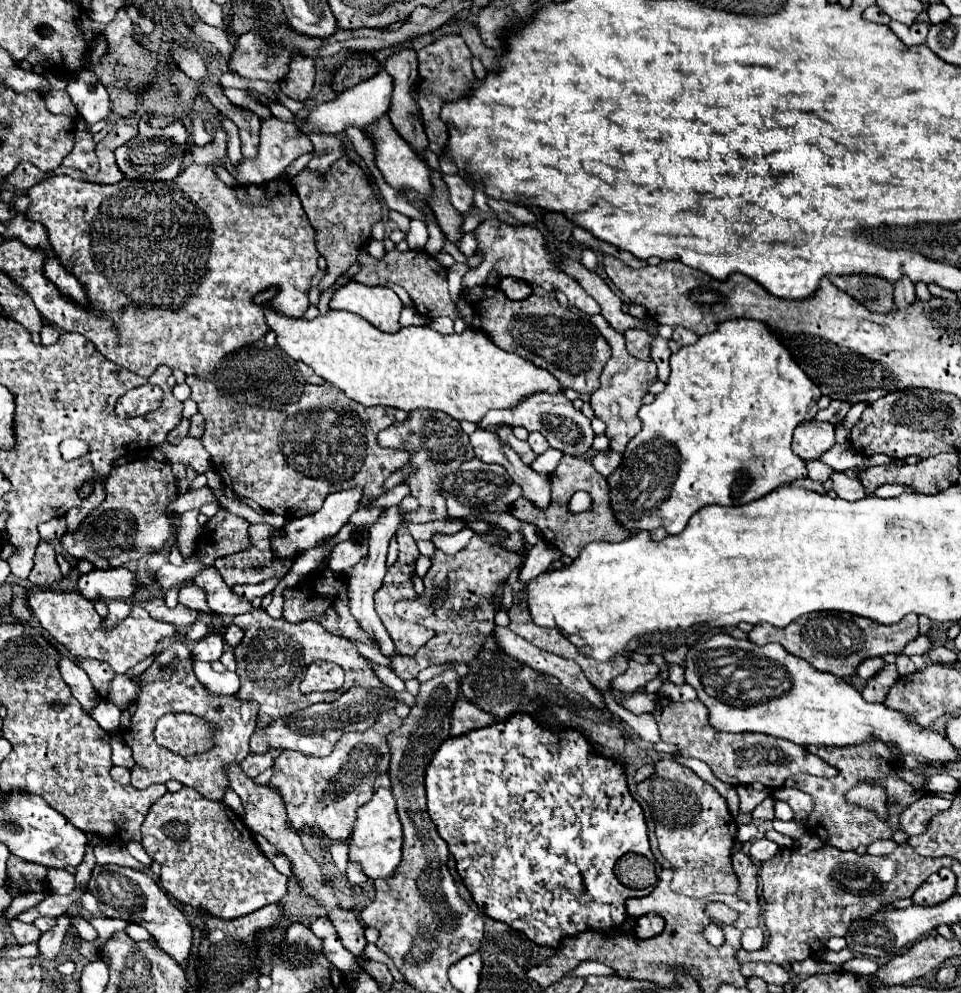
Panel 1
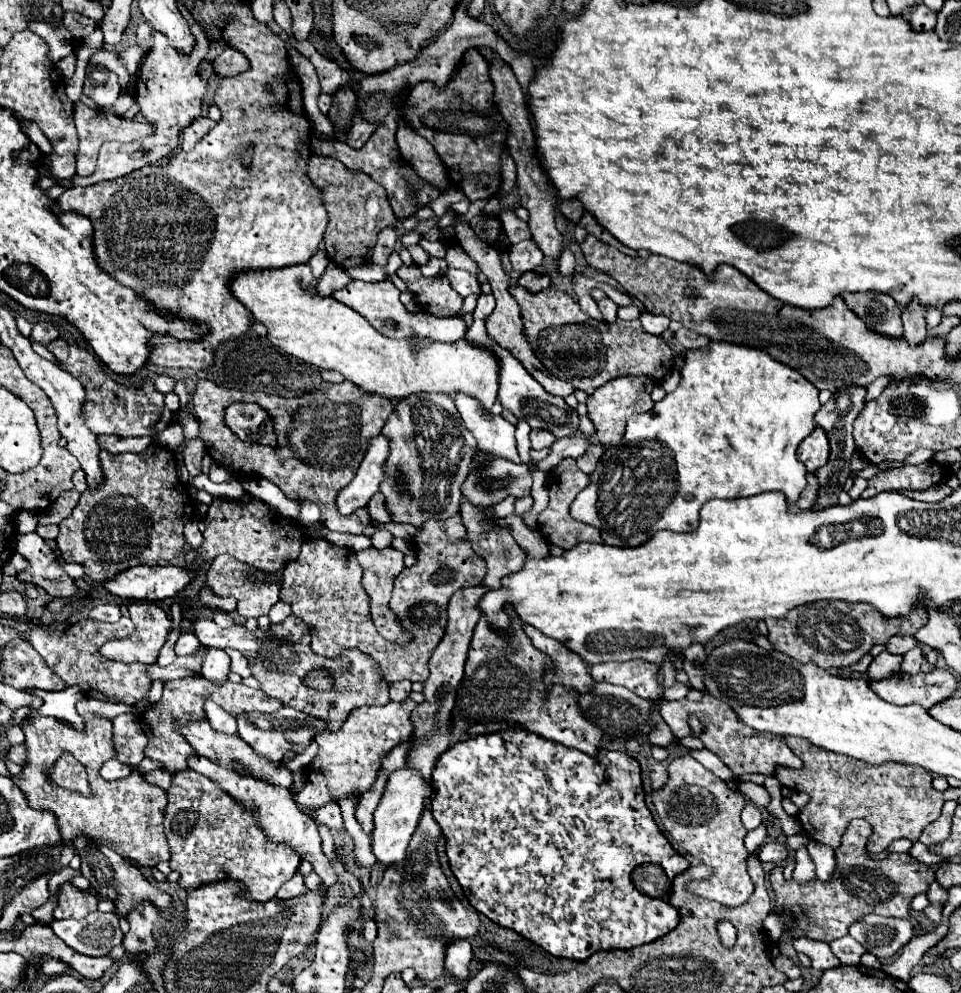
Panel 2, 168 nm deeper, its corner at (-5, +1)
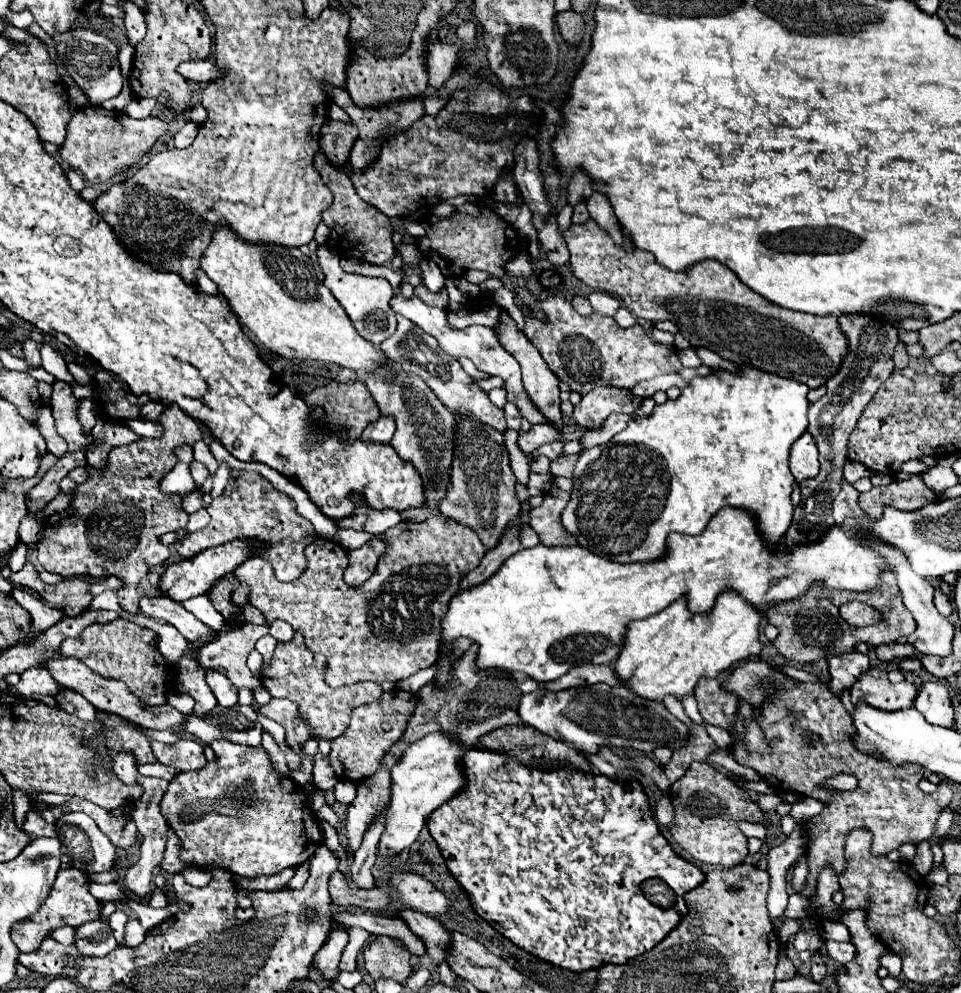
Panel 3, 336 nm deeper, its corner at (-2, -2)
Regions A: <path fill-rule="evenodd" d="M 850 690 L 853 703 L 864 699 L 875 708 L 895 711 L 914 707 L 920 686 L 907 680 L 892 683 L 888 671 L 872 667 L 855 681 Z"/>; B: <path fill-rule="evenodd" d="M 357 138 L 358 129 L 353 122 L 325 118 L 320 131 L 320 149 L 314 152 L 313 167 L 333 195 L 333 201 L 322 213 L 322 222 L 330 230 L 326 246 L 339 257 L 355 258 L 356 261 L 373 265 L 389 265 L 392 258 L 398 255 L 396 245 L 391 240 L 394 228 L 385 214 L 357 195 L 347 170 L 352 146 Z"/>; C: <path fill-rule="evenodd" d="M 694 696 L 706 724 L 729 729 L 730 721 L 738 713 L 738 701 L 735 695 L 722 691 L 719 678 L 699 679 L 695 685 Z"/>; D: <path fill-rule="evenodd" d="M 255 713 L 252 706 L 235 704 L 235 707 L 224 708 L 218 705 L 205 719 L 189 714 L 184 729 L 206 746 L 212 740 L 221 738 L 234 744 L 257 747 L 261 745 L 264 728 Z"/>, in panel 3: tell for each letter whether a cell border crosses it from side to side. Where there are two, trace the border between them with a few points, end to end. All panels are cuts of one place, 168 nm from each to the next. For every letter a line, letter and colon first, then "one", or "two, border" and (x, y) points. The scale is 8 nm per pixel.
A: one
B: two, border (320, 149), (334, 164), (346, 169)
C: one
D: one

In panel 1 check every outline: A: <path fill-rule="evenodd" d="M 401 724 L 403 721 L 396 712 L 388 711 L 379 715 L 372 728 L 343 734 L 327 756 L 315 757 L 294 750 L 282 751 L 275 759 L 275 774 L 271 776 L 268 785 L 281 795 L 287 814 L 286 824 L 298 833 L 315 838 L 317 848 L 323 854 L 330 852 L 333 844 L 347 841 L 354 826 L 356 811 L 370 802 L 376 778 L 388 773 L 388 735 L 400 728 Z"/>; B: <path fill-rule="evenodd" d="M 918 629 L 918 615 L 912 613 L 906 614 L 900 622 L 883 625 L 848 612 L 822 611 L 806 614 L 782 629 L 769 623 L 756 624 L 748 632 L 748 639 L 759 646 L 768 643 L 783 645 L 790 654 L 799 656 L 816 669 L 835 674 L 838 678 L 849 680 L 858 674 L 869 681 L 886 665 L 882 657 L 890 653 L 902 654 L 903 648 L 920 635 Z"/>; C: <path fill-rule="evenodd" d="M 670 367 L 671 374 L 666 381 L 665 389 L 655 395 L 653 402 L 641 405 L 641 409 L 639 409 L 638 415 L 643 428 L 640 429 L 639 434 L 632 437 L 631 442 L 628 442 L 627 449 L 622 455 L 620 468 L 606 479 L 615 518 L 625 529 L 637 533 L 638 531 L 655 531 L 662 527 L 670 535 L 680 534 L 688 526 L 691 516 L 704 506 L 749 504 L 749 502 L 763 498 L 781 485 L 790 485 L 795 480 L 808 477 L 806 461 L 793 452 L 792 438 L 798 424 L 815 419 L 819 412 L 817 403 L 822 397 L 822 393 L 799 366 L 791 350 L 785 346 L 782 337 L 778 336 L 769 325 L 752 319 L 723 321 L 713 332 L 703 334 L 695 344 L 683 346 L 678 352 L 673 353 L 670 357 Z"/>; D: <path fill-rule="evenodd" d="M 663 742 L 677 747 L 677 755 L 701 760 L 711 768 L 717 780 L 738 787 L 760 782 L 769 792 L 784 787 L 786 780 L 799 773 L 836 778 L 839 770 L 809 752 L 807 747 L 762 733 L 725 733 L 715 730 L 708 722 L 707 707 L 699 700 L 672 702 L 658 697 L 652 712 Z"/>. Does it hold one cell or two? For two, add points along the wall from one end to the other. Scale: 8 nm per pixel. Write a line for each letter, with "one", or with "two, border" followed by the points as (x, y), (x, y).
A: one
B: two, border (881, 657), (868, 657), (856, 668), (857, 673)
C: one
D: one

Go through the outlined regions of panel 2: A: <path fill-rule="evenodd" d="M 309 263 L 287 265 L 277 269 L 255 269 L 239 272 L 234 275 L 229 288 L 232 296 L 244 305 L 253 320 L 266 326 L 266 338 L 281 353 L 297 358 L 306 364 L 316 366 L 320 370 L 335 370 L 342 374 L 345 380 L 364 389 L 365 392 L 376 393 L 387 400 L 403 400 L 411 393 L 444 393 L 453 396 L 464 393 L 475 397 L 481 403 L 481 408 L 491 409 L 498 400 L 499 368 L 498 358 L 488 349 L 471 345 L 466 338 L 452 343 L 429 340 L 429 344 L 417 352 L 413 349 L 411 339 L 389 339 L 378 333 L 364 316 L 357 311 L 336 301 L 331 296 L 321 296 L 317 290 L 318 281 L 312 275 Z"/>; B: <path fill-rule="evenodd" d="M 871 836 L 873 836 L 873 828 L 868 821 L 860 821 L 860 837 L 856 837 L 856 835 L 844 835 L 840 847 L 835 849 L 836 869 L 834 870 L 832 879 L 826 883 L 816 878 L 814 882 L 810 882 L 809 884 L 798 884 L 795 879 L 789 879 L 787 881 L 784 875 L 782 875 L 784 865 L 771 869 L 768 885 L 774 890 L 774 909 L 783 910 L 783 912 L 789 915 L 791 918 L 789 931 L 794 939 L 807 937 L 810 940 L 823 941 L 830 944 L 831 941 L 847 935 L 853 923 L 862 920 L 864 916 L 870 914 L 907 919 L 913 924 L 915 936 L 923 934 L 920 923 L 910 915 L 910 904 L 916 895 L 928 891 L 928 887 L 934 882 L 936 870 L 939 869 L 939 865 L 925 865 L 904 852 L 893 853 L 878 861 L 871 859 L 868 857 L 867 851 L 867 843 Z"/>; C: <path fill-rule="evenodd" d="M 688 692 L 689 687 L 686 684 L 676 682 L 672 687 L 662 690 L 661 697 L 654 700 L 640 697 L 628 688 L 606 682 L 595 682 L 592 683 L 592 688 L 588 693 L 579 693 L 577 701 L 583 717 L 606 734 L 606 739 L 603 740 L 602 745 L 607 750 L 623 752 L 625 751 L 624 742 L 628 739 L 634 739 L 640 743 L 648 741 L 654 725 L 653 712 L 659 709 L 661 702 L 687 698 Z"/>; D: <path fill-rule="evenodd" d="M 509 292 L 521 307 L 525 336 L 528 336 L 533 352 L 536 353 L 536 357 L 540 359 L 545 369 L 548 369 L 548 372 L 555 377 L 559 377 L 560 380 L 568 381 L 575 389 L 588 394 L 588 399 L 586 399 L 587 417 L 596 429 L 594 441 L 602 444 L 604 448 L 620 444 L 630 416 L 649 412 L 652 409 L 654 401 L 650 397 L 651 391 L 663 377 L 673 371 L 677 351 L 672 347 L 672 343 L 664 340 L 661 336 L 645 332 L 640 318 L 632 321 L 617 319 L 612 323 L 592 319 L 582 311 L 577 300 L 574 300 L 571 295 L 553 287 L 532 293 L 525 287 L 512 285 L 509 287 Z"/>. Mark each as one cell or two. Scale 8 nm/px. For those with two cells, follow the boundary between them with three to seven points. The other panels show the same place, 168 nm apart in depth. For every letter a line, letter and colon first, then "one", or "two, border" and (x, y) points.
A: one
B: one
C: one
D: two, border (658, 382), (651, 376), (646, 375), (618, 376), (605, 382), (588, 395)

